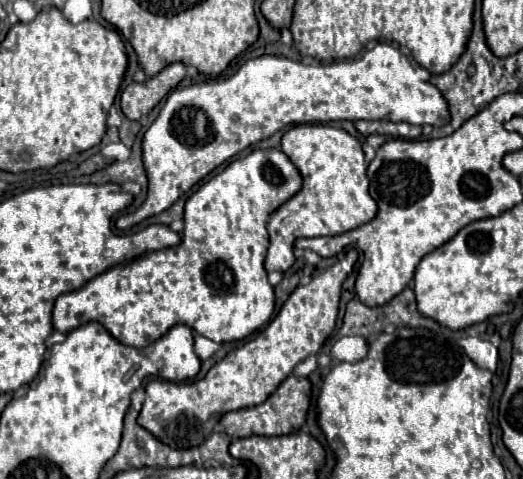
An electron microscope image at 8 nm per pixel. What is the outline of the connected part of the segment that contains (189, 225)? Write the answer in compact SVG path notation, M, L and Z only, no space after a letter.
M256 149L244 159L236 159L216 177L194 191L184 205L184 235L176 247L146 253L126 265L114 265L96 275L80 289L64 293L56 299L52 325L60 333L68 333L84 323L98 321L120 343L130 347L146 347L162 337L170 327L182 323L192 327L216 343L240 341L266 325L274 313L274 289L266 277L264 257L268 249L266 221L272 211L296 195L302 177L292 161L280 149Z

